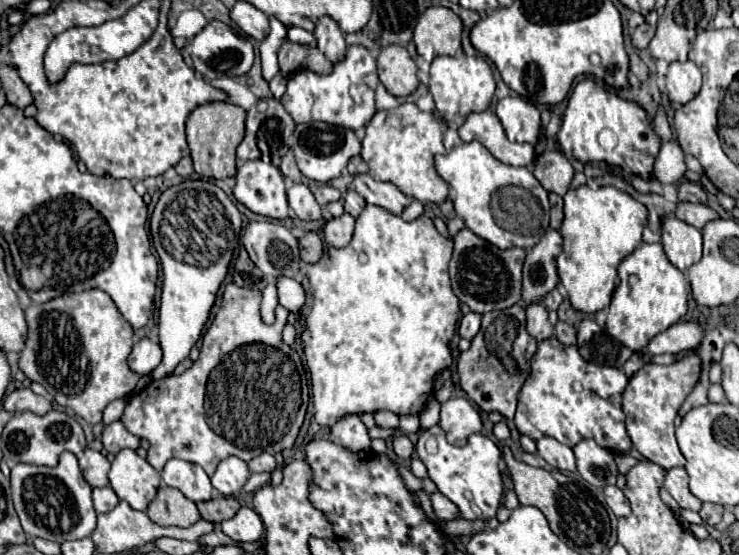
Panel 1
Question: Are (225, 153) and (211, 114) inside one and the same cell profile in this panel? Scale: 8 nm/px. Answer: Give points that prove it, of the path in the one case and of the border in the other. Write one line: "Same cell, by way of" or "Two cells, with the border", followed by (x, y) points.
Same cell, by way of (221, 132)

